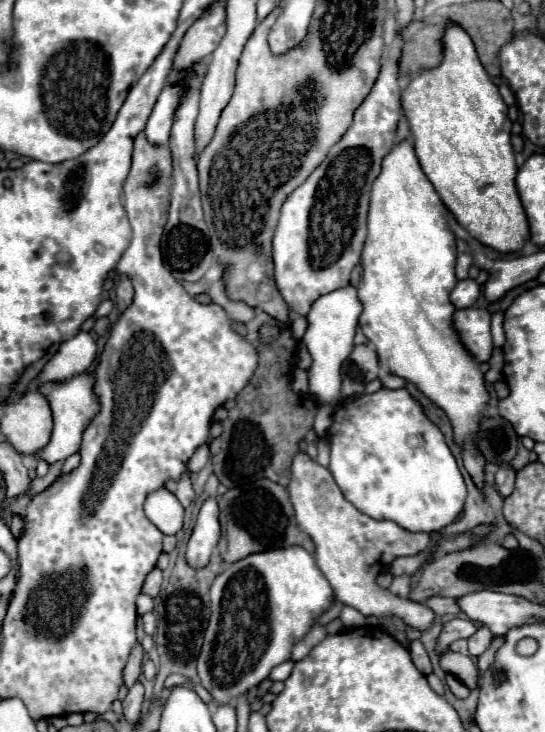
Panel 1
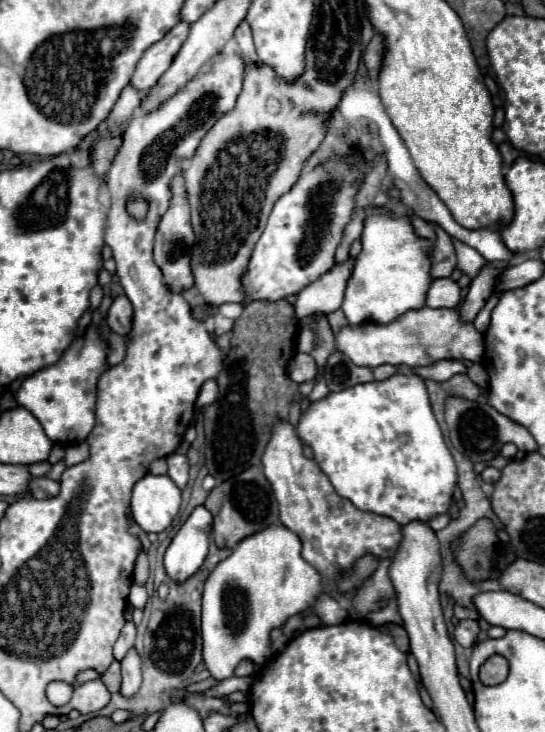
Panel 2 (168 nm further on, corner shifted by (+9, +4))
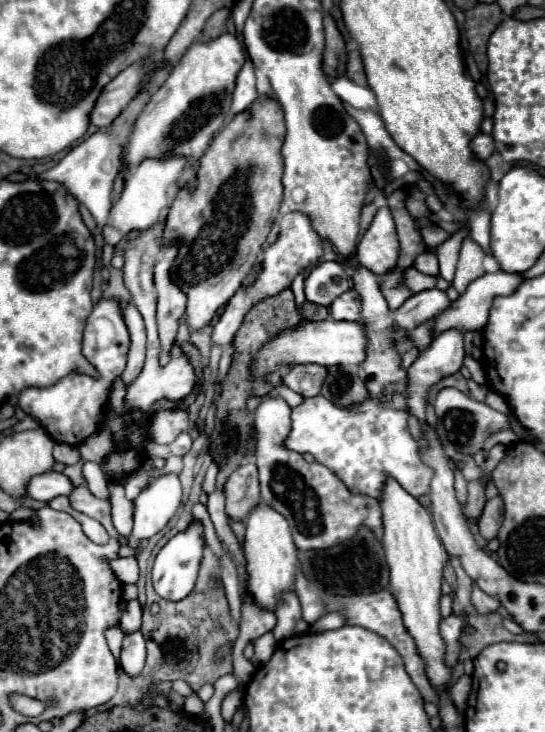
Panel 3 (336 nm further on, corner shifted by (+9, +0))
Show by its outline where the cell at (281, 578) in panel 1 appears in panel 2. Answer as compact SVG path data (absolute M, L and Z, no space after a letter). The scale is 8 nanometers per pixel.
M266 528L264 532L256 532L256 536L242 540L232 550L232 554L222 560L206 578L202 594L202 660L214 680L222 682L232 678L236 666L242 660L260 664L268 662L272 658L270 632L274 628L282 628L290 616L296 616L314 606L322 594L320 574L300 556L300 550L300 538L294 532L288 532L288 528Z

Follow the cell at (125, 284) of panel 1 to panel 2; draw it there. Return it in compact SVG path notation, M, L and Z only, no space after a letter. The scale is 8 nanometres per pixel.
M120 294L112 302L112 306L108 310L106 322L108 322L108 326L116 334L120 334L120 336L126 336L128 334L128 328L130 328L130 322L132 322L132 304L130 304L130 300L124 294Z

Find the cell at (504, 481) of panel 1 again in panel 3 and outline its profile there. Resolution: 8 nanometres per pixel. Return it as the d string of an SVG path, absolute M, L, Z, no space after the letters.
M480 480L468 482L468 500L462 506L462 514L466 516L466 520L478 520L482 514L482 508L486 504L486 496L484 496L484 484Z

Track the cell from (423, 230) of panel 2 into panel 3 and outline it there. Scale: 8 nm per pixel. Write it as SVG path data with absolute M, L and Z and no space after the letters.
M460 228L444 244L440 244L436 248L436 256L438 256L438 262L440 262L440 276L448 282L452 282L452 278L454 278L454 268L456 268L460 244L466 238L466 234L468 234L468 228Z

